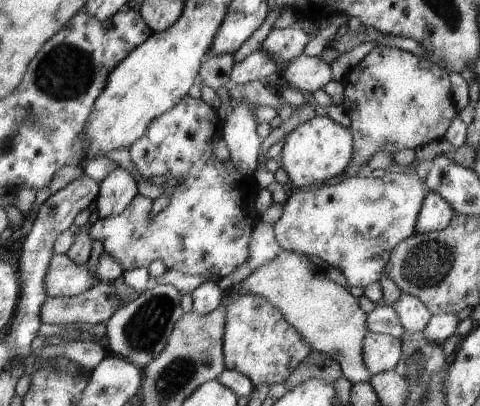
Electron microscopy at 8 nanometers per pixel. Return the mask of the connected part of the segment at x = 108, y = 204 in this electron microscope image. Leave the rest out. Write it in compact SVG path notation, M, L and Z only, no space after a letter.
M120 167L99 184L99 192L93 204L99 219L119 216L139 194L134 177Z

